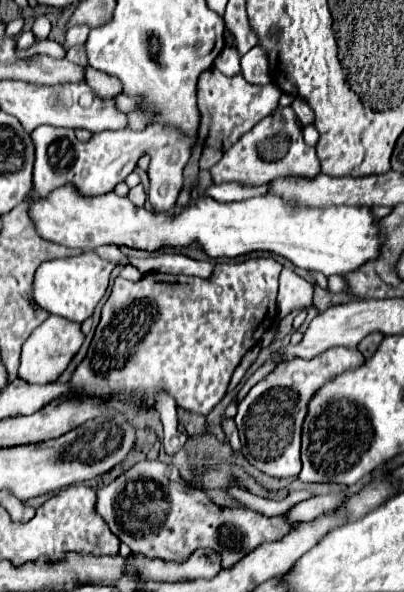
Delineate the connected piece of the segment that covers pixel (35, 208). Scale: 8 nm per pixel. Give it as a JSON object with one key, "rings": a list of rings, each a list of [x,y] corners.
{"rings":[[[63,184],[63,186],[55,188],[55,190],[51,190],[45,198],[39,196],[39,192],[37,192],[35,188],[31,188],[31,192],[27,194],[25,202],[27,202],[27,206],[29,206],[29,218],[31,218],[31,222],[35,224],[35,230],[37,230],[39,236],[43,236],[43,238],[47,238],[47,240],[51,240],[51,242],[55,242],[55,244],[67,246],[67,248],[81,248],[81,250],[95,250],[95,248],[101,246],[101,244],[117,244],[117,246],[123,246],[123,244],[125,244],[125,246],[131,246],[131,248],[157,250],[157,248],[161,248],[161,246],[181,248],[181,246],[189,246],[189,244],[193,244],[193,242],[199,242],[199,246],[201,246],[211,258],[237,258],[237,256],[241,256],[241,254],[249,254],[249,252],[257,252],[257,250],[267,250],[267,252],[279,254],[279,256],[291,260],[295,266],[299,266],[299,268],[303,268],[303,270],[319,270],[319,272],[323,272],[325,276],[331,276],[331,274],[339,274],[339,276],[341,276],[341,274],[347,274],[347,272],[359,268],[359,266],[365,264],[367,260],[375,258],[375,256],[379,254],[379,246],[381,246],[381,236],[379,236],[379,232],[377,232],[377,224],[375,224],[375,218],[373,218],[371,212],[369,212],[369,208],[353,208],[353,206],[293,208],[293,206],[285,206],[283,202],[279,202],[279,198],[275,198],[275,196],[271,196],[271,194],[259,196],[259,198],[249,198],[249,200],[243,200],[243,202],[217,202],[217,200],[213,200],[213,198],[203,198],[203,200],[191,204],[189,208],[185,208],[185,210],[183,210],[179,216],[175,216],[175,218],[169,218],[169,216],[165,216],[165,214],[155,214],[155,212],[149,212],[149,210],[145,210],[145,208],[135,208],[127,198],[121,198],[121,196],[117,196],[115,192],[107,192],[107,194],[103,194],[103,196],[85,196],[85,194],[81,194],[81,192],[77,190],[75,184]]]}

